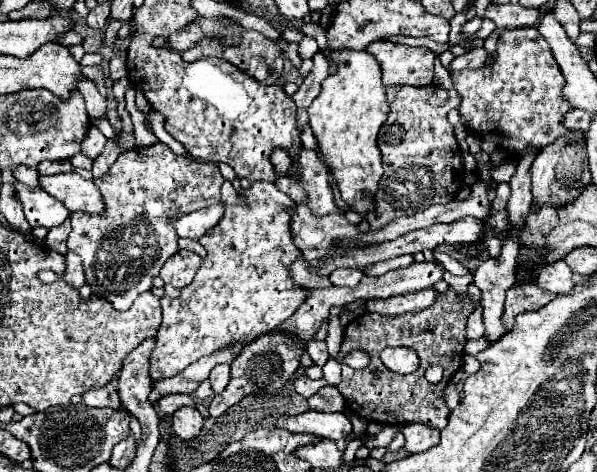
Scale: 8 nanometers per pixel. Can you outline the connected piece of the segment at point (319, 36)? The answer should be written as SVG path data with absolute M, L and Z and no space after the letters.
M312 22L303 24L301 30L305 35L313 37L317 41L319 48L323 48L327 44L326 30L320 24L314 24Z

